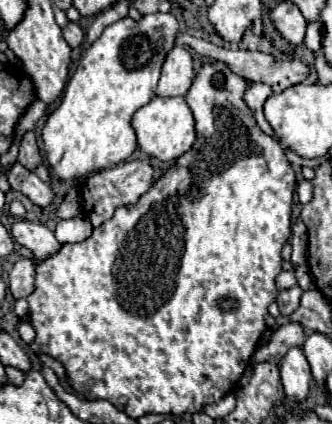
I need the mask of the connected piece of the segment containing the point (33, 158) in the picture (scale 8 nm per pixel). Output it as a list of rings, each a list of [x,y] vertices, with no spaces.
[[[34,131],[26,133],[22,143],[20,143],[20,153],[18,153],[18,163],[24,165],[26,169],[32,169],[36,171],[36,167],[42,165],[42,157],[38,153],[38,145],[36,145],[36,139],[34,139]]]

